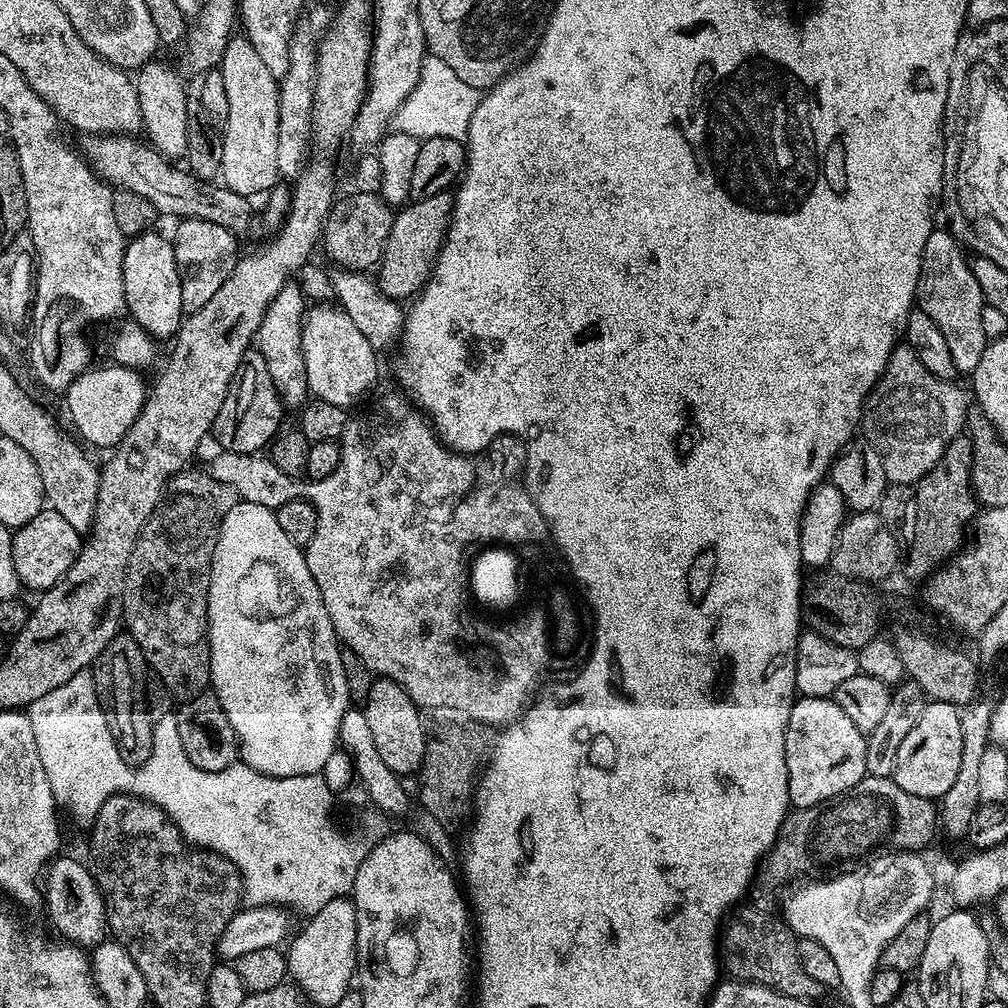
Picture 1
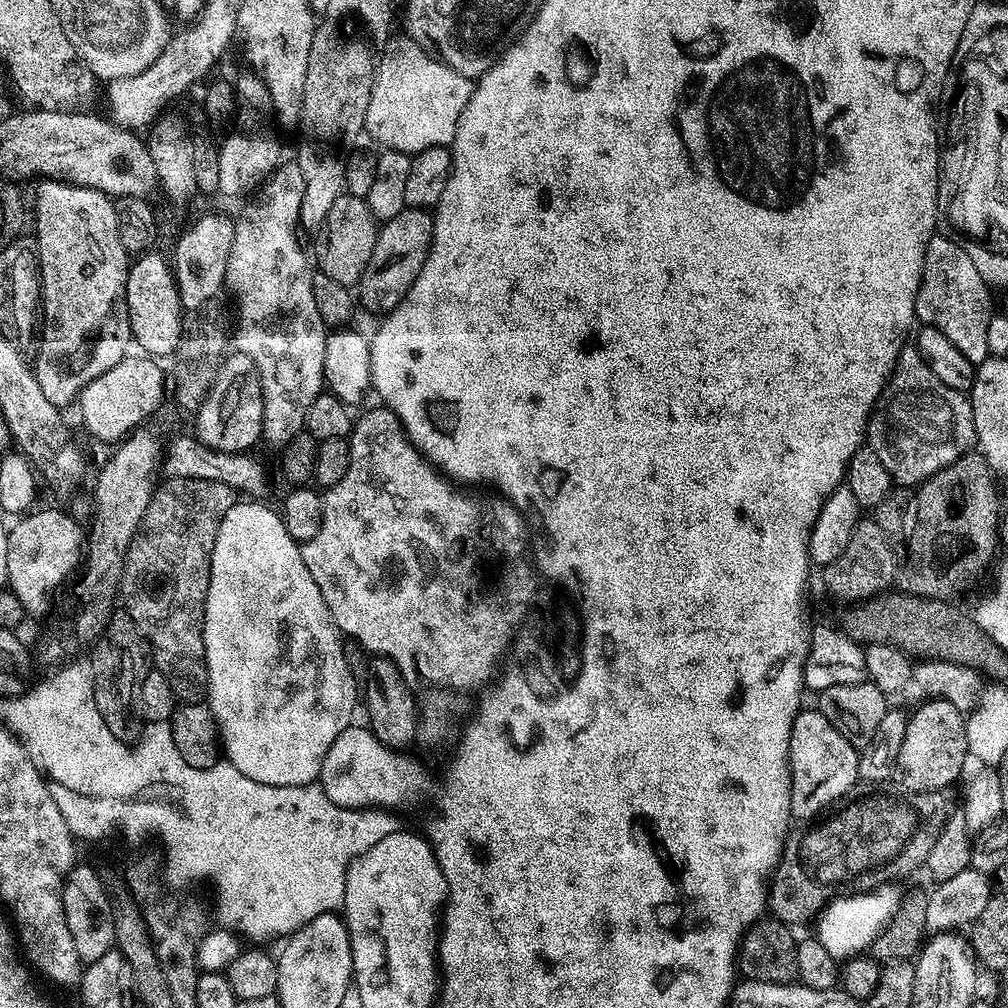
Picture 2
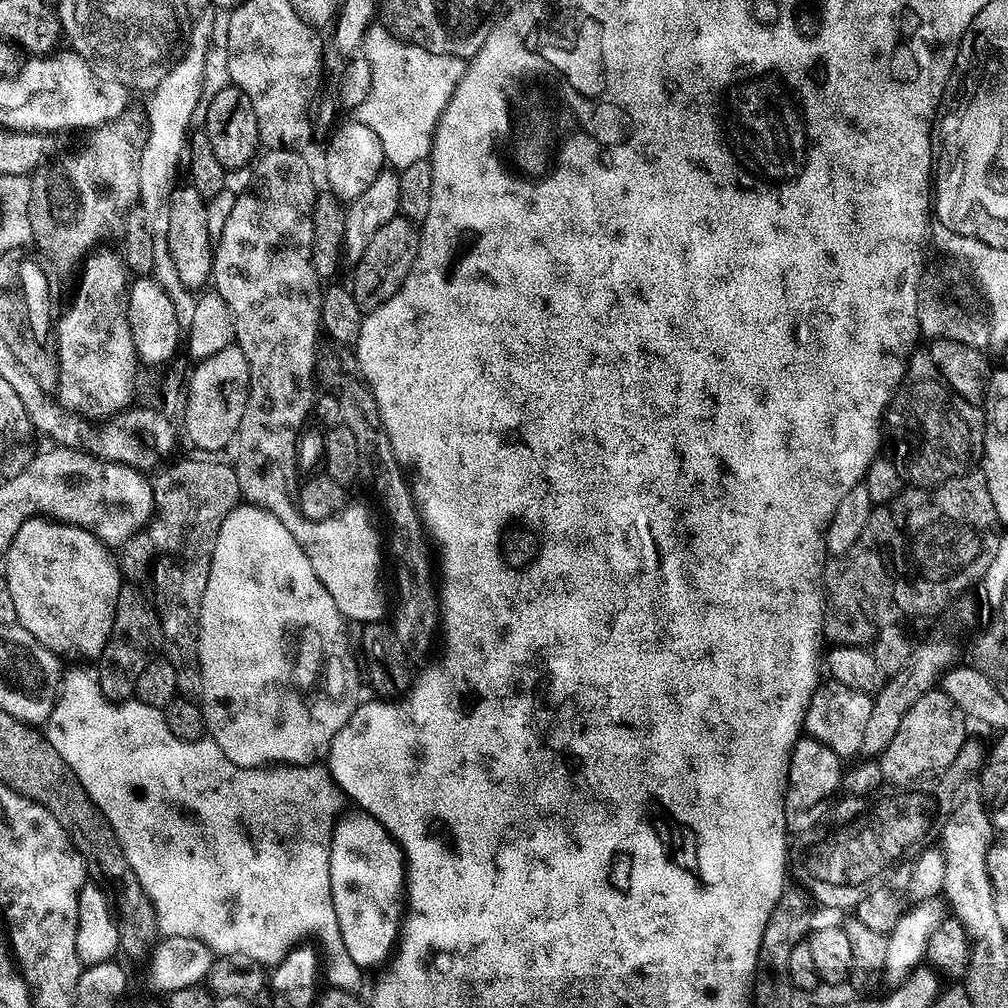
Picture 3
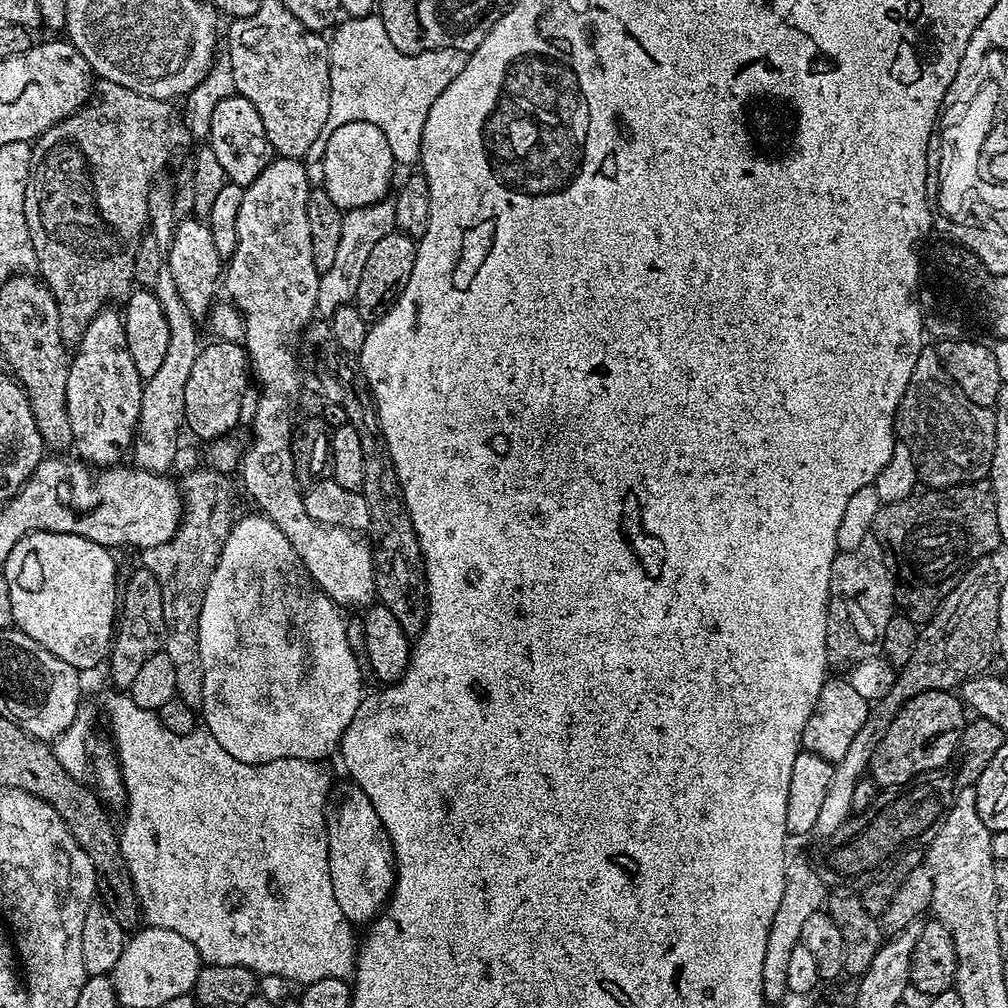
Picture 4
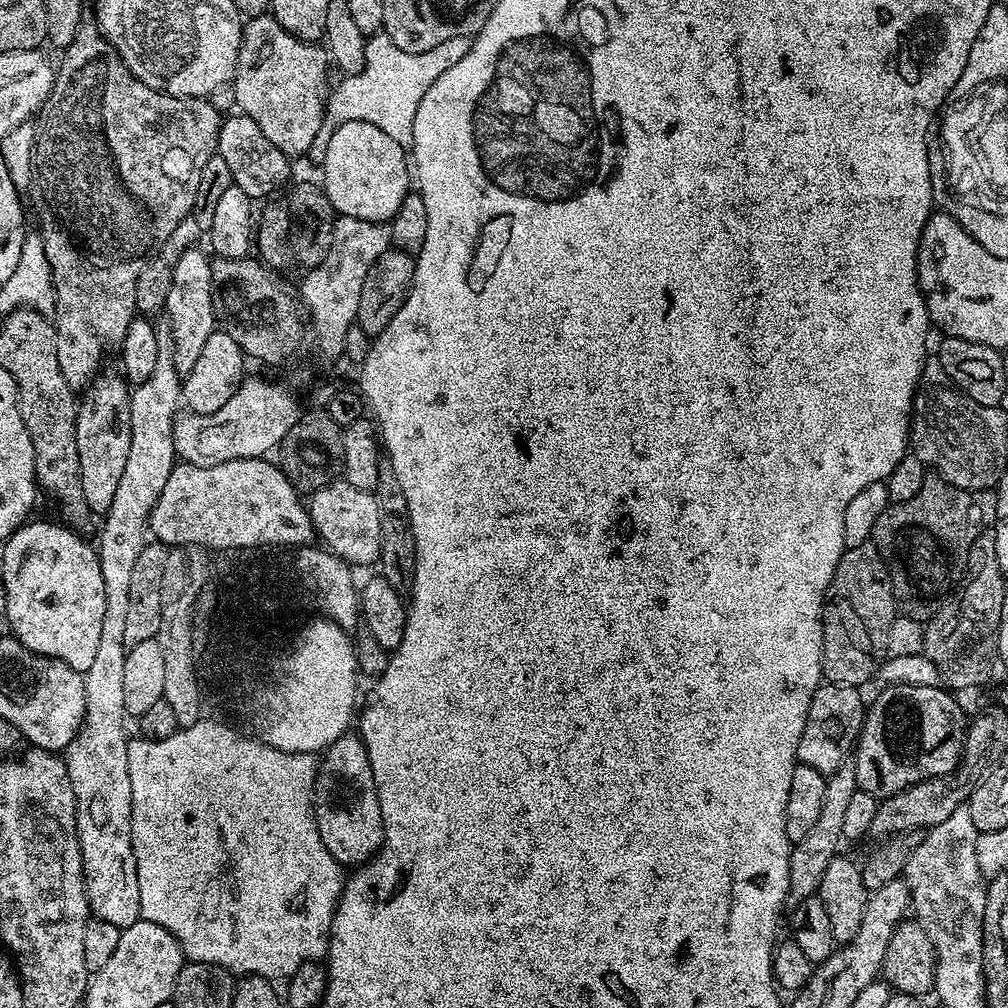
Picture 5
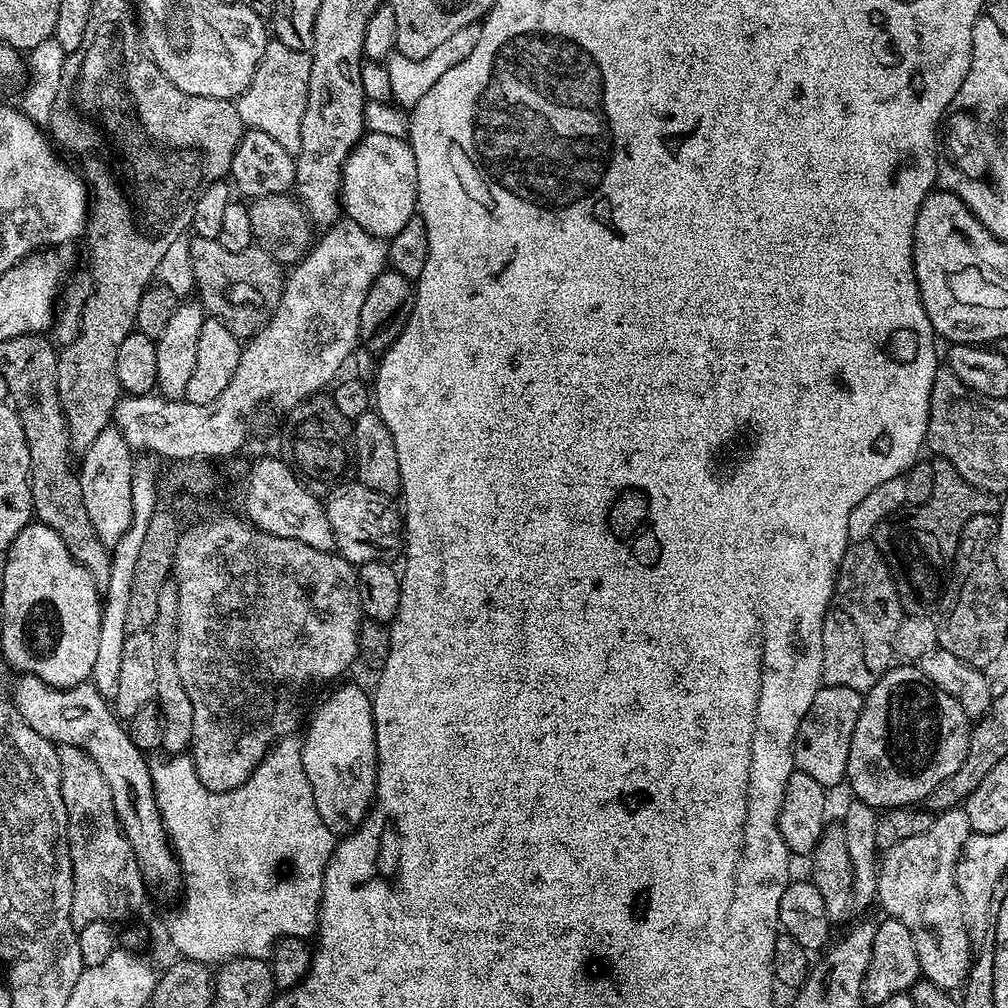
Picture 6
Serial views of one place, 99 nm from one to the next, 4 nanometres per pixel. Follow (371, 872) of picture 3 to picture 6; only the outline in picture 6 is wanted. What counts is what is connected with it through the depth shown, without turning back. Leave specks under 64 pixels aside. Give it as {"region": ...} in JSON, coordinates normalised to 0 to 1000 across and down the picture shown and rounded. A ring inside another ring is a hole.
{"region":[[[333,683],[310,710],[306,727],[300,730],[300,764],[304,764],[315,808],[330,827],[344,827],[361,814],[363,804],[371,797],[371,723],[369,696],[357,683]]]}

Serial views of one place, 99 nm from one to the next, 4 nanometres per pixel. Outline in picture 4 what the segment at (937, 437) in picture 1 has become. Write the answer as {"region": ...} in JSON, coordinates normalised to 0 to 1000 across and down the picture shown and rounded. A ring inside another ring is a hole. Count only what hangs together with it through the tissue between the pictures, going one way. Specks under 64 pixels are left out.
{"region":[[[919,343],[911,350],[899,391],[895,391],[895,399],[889,404],[887,428],[892,439],[907,454],[914,481],[945,484],[947,480],[981,475],[988,441],[987,408],[962,399],[954,391],[951,383],[937,370],[928,344]]]}

